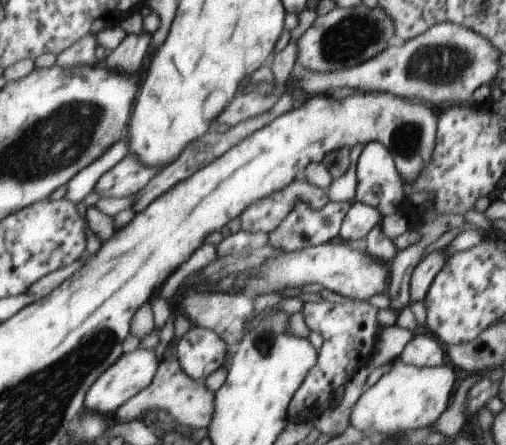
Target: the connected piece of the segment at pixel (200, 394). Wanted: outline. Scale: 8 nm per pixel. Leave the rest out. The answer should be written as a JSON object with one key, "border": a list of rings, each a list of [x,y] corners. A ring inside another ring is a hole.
{"border":[[[178,343],[174,354],[164,360],[163,368],[158,374],[157,380],[146,391],[143,391],[140,396],[136,396],[134,399],[126,402],[116,412],[116,420],[133,422],[140,420],[140,418],[145,418],[148,413],[155,410],[168,410],[168,412],[172,412],[176,422],[182,424],[182,427],[190,426],[192,429],[197,429],[209,428],[212,425],[217,394],[207,389],[204,380],[198,381],[193,377],[189,377],[181,366],[177,352]]]}

